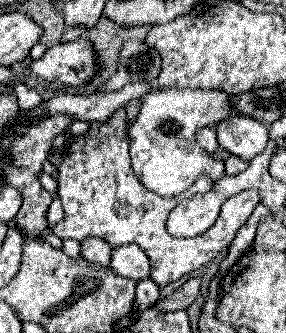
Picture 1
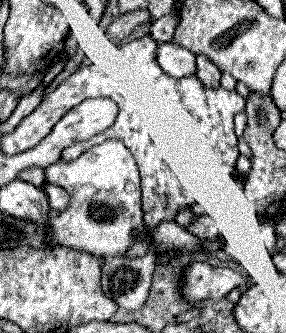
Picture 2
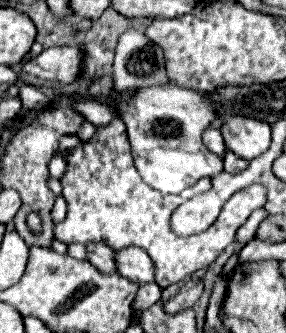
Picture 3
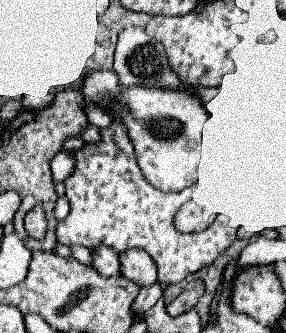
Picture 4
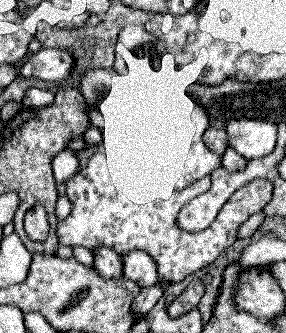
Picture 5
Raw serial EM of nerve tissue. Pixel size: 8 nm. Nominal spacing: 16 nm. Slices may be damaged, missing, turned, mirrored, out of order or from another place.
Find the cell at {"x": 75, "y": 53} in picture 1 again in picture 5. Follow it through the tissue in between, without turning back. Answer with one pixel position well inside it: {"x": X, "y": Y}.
{"x": 47, "y": 65}

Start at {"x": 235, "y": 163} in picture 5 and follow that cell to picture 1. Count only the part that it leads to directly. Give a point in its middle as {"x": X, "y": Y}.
{"x": 234, "y": 165}

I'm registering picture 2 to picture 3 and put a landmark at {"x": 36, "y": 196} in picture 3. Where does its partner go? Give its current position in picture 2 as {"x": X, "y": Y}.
{"x": 259, "y": 141}

